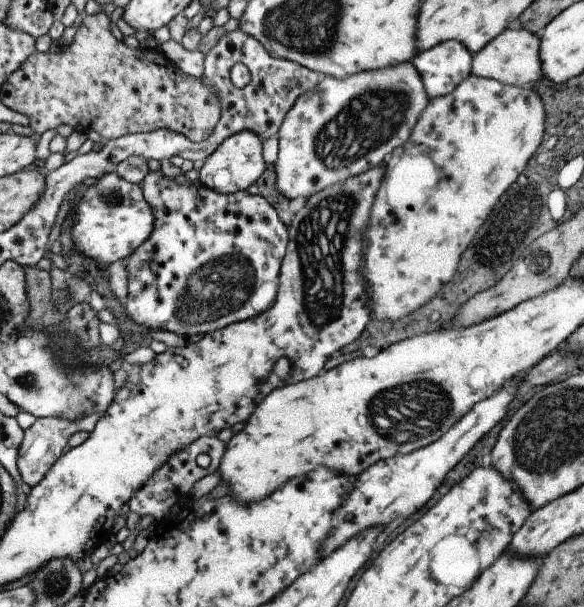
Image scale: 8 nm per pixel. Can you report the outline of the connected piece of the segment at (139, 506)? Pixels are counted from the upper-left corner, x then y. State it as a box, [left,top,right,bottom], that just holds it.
[126,437,227,521]

